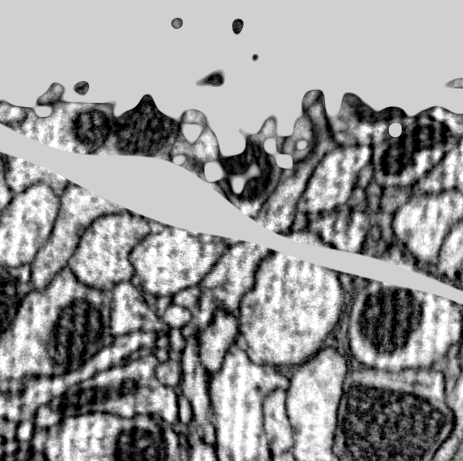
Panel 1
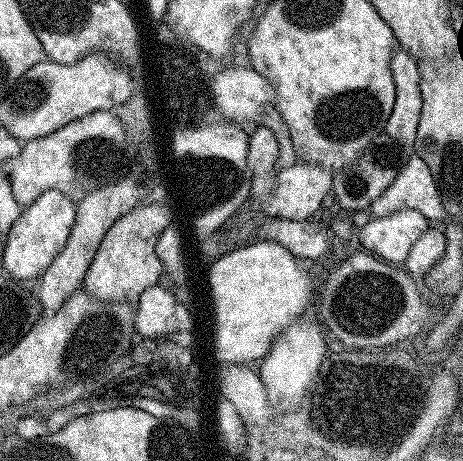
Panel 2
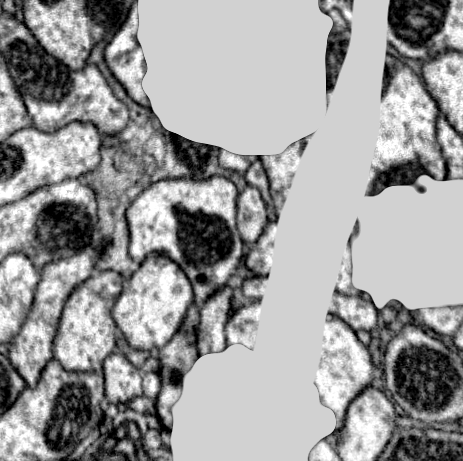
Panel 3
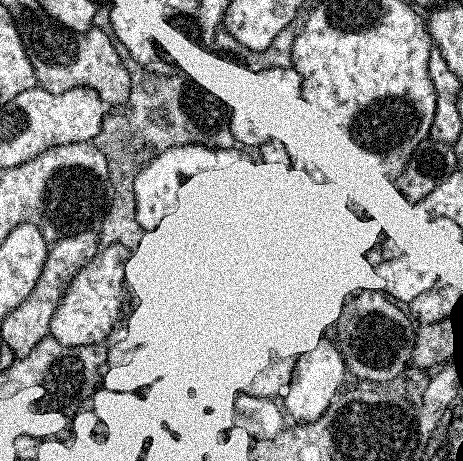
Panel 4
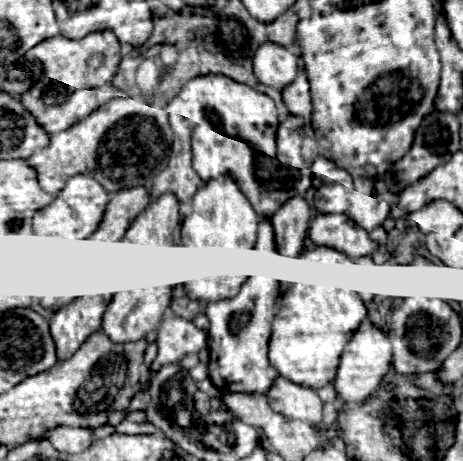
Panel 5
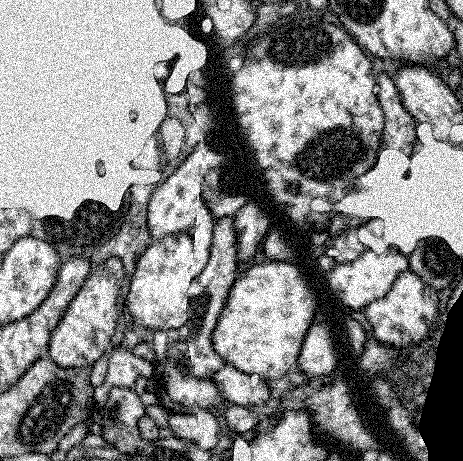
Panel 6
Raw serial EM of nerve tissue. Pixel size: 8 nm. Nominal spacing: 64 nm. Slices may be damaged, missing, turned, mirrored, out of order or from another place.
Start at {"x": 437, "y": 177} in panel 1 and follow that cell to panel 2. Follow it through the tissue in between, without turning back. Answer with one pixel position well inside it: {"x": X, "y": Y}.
{"x": 414, "y": 189}

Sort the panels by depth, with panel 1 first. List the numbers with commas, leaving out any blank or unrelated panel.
1, 2, 3, 4, 5, 6

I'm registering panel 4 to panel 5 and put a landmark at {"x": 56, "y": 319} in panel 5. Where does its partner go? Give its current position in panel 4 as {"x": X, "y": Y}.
{"x": 4, "y": 326}

